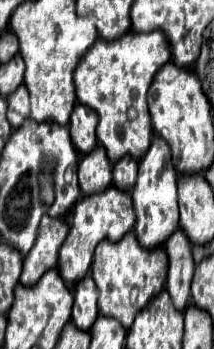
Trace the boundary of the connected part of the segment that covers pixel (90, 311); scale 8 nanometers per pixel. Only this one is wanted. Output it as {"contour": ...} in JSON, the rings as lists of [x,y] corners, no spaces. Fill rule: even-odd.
{"contour":[[[87,274],[79,282],[79,286],[75,286],[73,296],[75,296],[75,304],[73,304],[71,322],[79,330],[87,332],[93,326],[95,318],[99,316],[99,310],[97,310],[97,286],[95,286],[91,274]]]}

